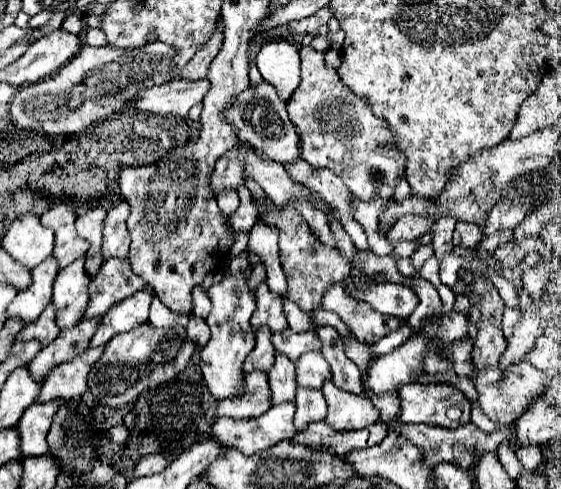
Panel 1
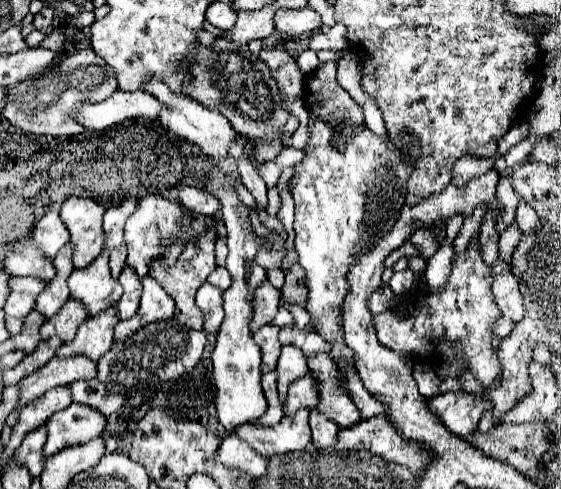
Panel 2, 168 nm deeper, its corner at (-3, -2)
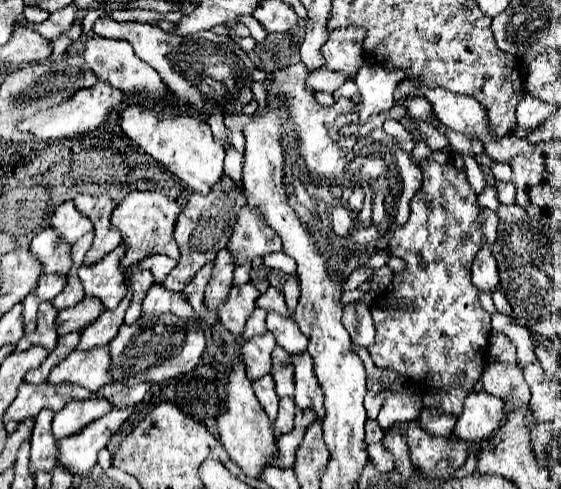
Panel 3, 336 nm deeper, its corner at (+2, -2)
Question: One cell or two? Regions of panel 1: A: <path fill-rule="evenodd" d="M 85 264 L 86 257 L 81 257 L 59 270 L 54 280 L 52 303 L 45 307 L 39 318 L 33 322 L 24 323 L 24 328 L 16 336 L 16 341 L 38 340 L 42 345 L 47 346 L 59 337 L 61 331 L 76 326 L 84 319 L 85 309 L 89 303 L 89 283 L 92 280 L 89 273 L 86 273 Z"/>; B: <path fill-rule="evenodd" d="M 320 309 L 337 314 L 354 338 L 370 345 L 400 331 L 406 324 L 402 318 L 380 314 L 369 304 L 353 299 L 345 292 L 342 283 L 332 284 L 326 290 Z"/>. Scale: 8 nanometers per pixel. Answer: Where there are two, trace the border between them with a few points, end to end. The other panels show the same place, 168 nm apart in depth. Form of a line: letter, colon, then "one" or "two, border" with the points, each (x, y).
A: two, border (52, 302), (55, 307), (55, 323), (62, 330)
B: one

